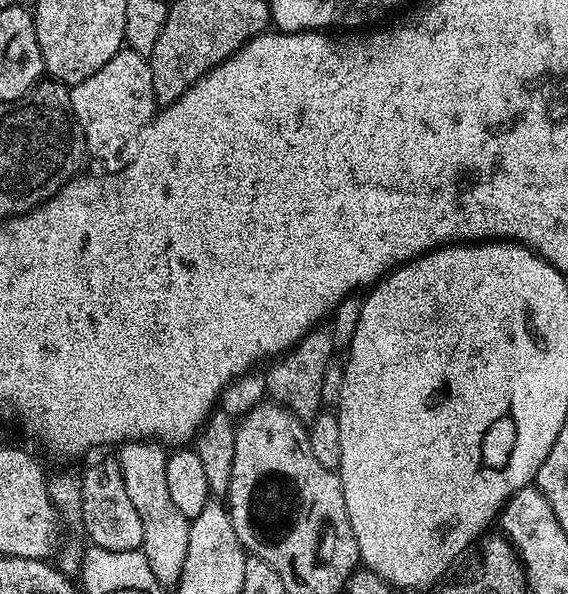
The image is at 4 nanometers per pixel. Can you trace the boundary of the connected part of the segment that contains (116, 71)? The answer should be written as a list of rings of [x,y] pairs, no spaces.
[[[121,50],[91,77],[69,89],[70,111],[74,113],[80,136],[86,139],[85,151],[102,163],[101,171],[109,174],[124,170],[138,150],[142,131],[156,115],[156,101],[152,90],[152,70],[145,56]]]

